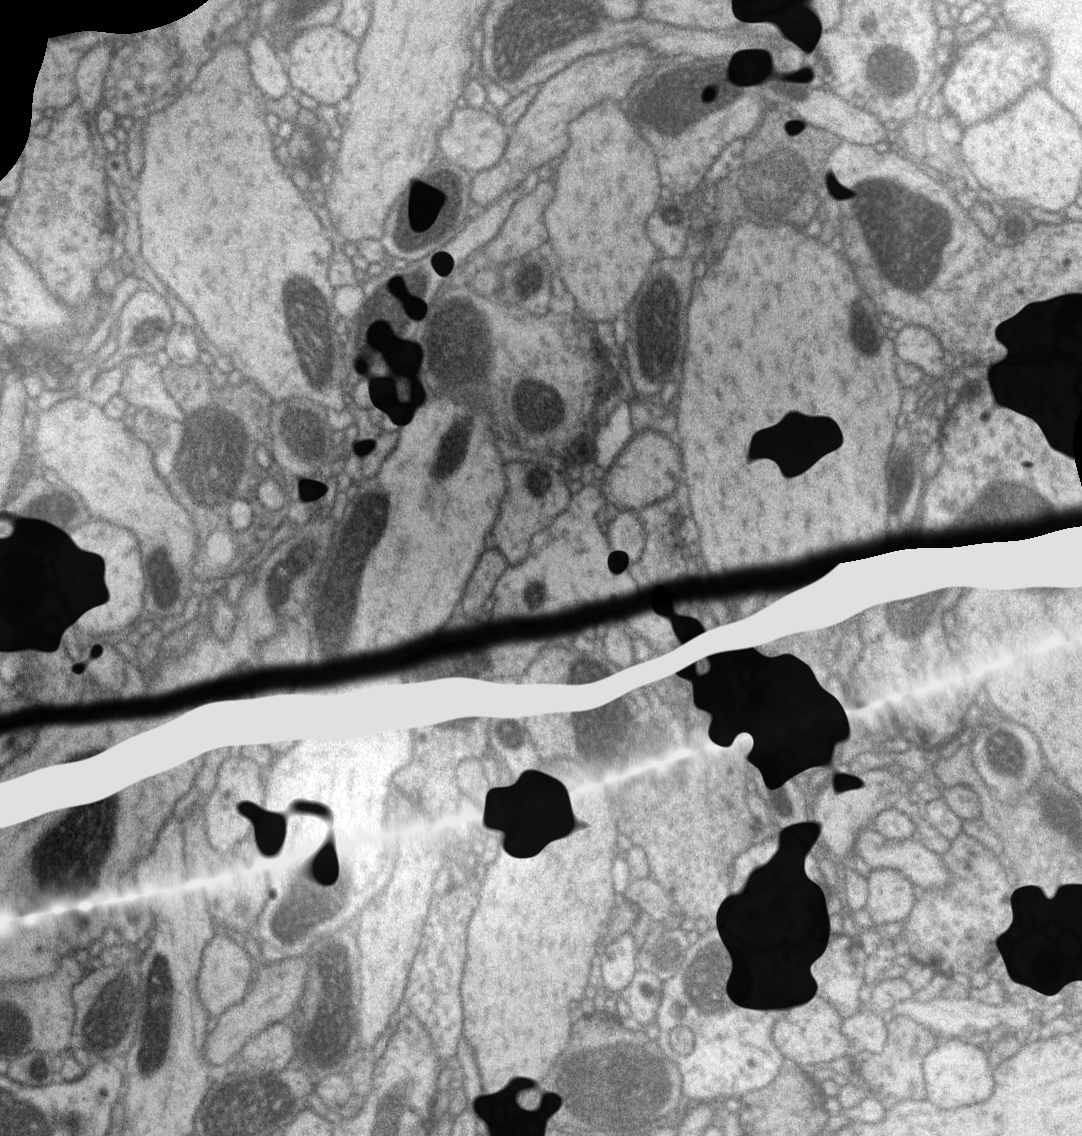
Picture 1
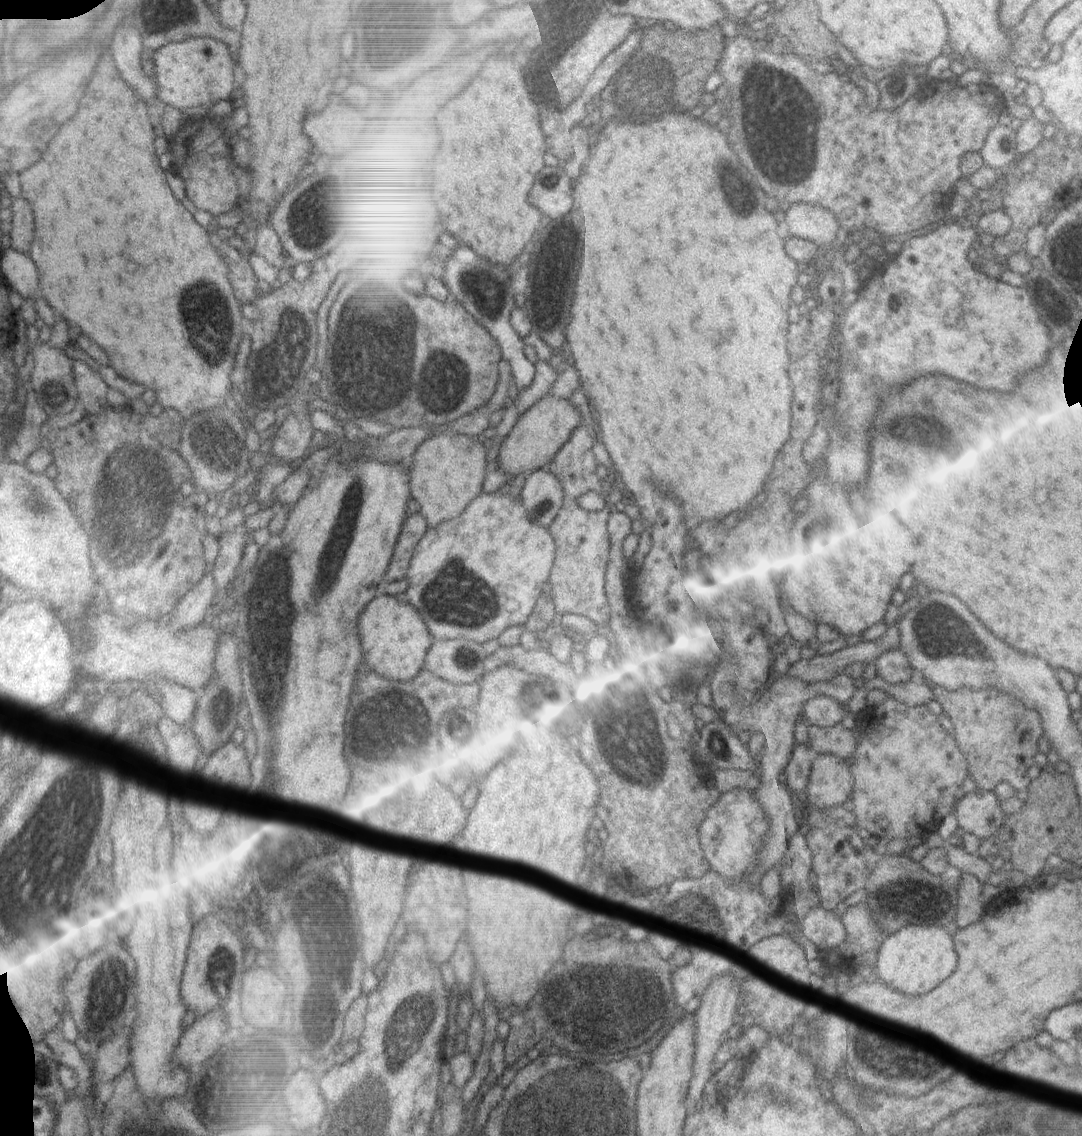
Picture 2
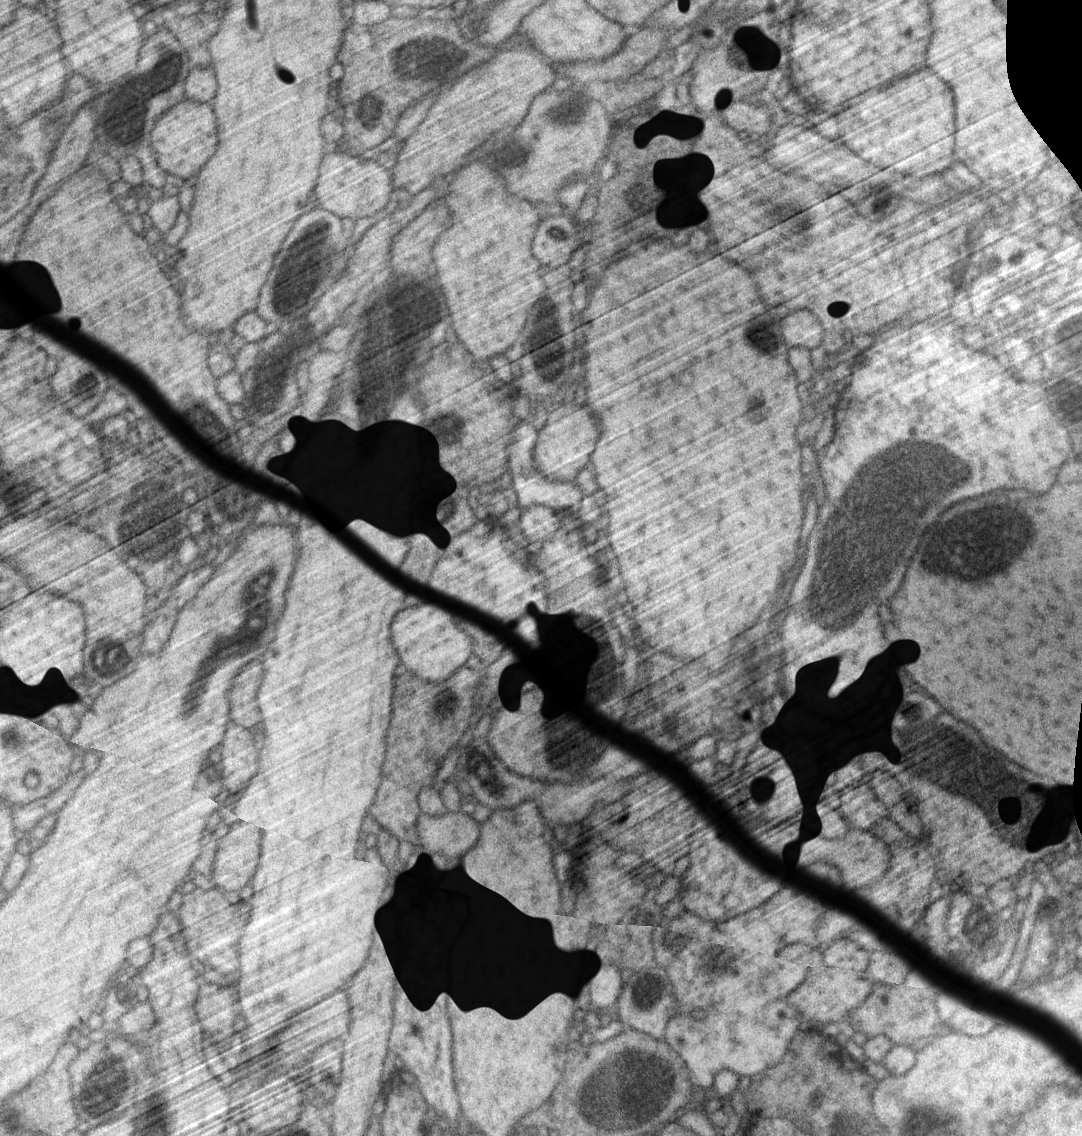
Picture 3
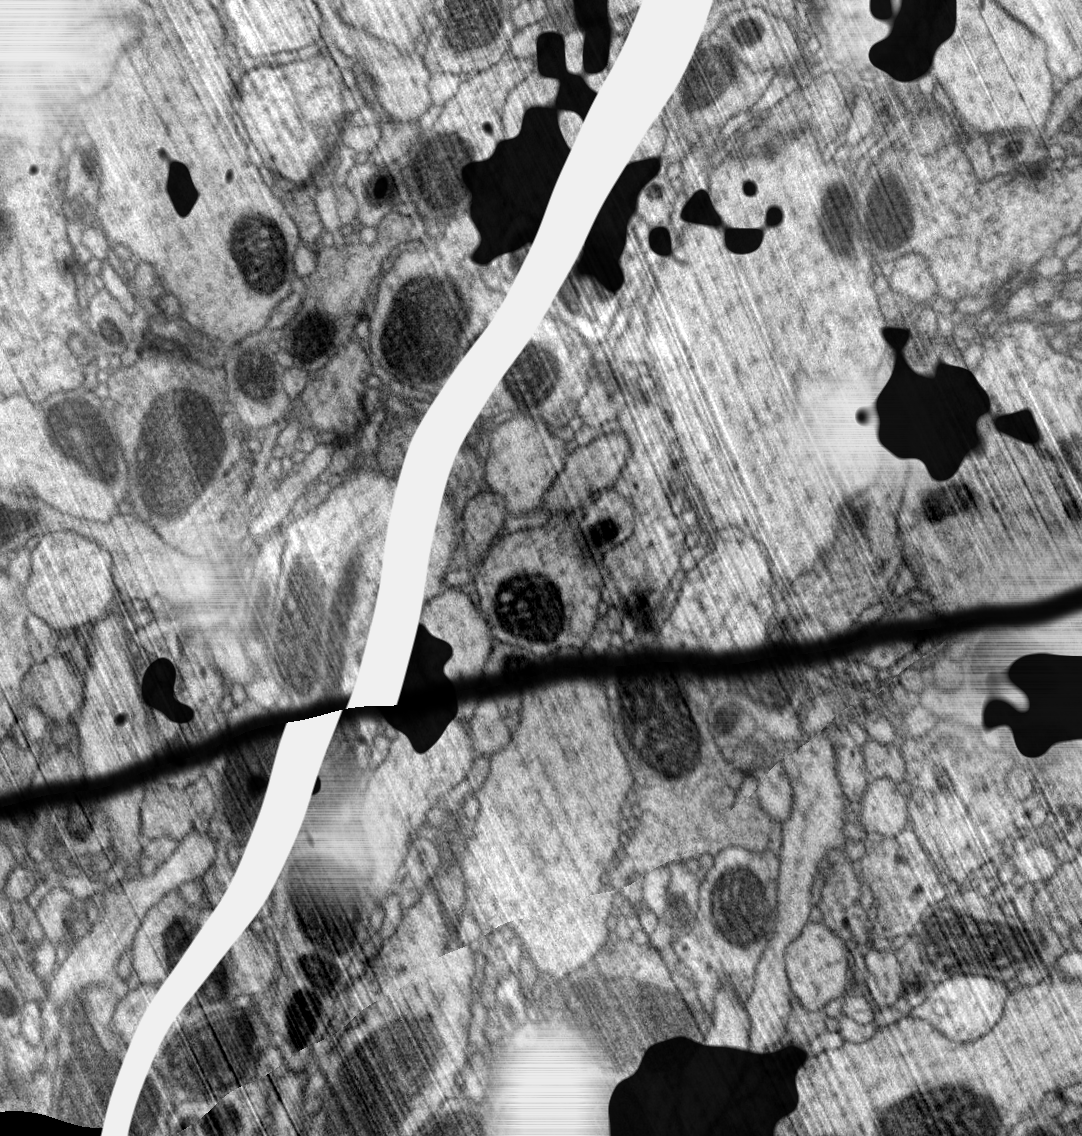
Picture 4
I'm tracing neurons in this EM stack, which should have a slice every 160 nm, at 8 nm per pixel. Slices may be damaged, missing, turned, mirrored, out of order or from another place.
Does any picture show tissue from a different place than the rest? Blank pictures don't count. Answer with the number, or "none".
none

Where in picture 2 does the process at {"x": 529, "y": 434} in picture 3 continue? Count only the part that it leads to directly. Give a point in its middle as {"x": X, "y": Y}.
{"x": 485, "y": 288}

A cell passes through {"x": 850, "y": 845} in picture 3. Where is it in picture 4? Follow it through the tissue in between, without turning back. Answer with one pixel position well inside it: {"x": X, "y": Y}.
{"x": 890, "y": 762}

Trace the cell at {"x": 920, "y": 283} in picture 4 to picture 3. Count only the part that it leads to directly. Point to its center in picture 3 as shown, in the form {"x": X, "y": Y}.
{"x": 801, "y": 329}

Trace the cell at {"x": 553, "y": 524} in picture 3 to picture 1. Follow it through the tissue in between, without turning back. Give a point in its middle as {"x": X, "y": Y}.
{"x": 627, "y": 535}

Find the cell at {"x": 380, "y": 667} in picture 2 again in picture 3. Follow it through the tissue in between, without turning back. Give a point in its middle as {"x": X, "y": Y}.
{"x": 426, "y": 637}

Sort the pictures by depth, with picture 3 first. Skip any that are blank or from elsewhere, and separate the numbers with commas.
3, 1, 2, 4

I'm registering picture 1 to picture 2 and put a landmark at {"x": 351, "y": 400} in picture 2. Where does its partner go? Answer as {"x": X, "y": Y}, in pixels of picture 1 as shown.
{"x": 441, "y": 400}

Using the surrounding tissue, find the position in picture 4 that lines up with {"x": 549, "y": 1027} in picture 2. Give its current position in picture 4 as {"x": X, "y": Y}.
{"x": 575, "y": 1031}

